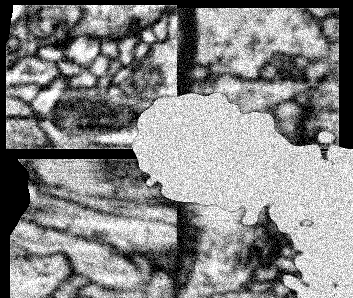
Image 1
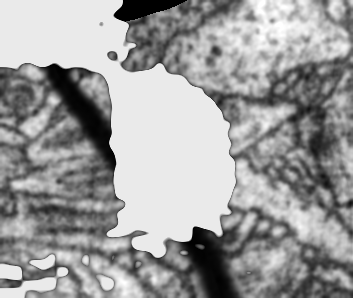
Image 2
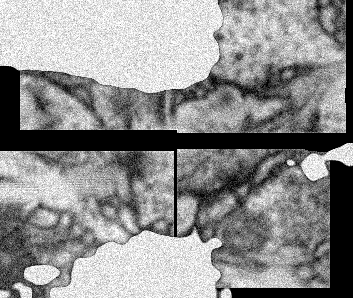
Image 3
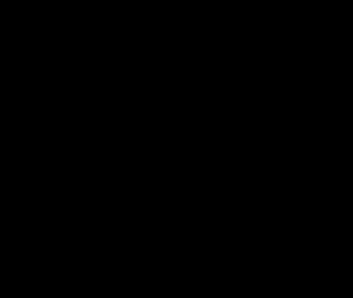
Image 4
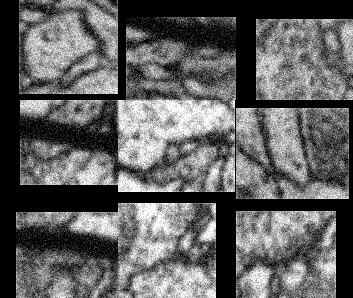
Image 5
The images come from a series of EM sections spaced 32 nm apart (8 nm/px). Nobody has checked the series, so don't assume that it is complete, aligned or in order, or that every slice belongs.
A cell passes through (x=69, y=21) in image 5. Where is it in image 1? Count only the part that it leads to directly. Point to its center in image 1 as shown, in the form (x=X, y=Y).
(x=18, y=282)

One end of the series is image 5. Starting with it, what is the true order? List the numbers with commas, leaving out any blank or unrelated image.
5, 3, 2, 1

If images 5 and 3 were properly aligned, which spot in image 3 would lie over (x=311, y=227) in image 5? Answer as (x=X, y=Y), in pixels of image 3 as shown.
(x=243, y=163)

